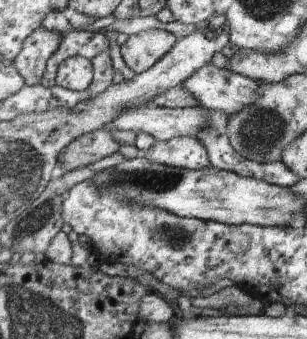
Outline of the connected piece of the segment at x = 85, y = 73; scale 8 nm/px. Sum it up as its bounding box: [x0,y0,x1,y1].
[56,55,94,91]

